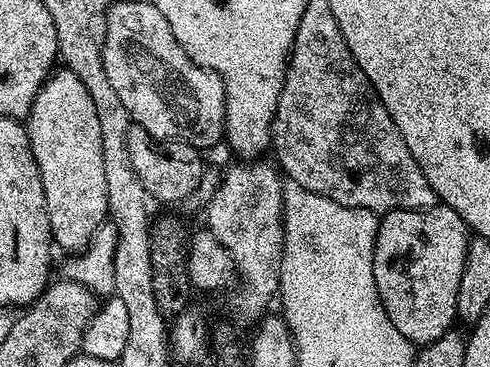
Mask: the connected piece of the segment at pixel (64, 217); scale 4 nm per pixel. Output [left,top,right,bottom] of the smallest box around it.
[24,69,110,253]

